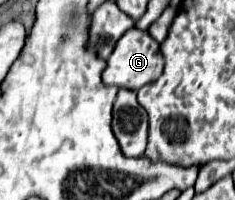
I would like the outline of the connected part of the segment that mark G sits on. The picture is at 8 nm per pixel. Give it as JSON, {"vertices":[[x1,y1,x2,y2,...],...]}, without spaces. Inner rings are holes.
{"vertices":[[131,28,125,32,125,36,117,42,113,54,107,60,107,68,103,72,103,82,109,86,119,86,119,88,129,88,129,90,139,90,141,86,157,80,163,72,163,56,159,52,159,42,151,38,147,30]]}

